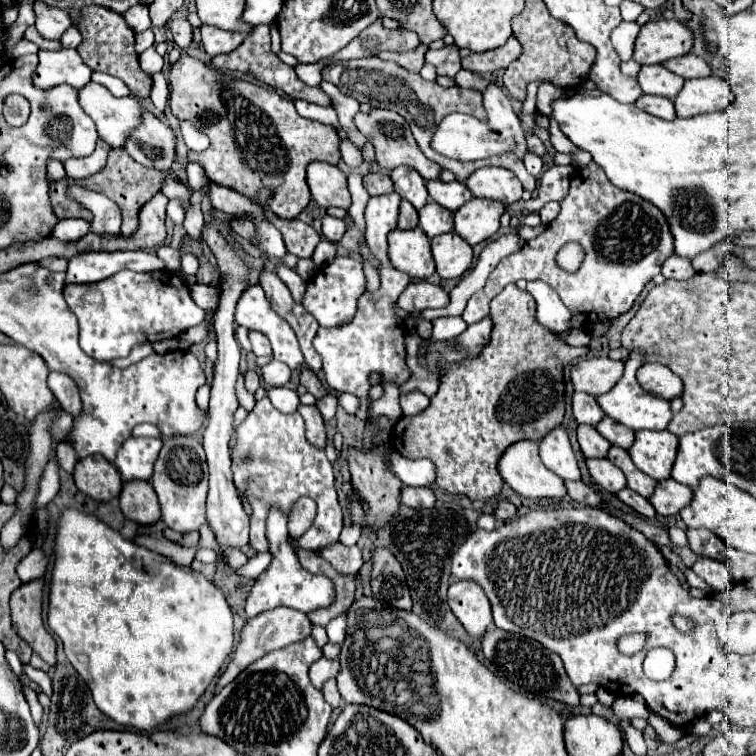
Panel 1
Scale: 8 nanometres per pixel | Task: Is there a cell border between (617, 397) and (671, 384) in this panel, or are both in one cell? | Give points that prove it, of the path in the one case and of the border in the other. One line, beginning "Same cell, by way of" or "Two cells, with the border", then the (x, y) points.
Two cells, with the border (644, 364), (637, 371), (639, 385), (647, 393), (670, 402)

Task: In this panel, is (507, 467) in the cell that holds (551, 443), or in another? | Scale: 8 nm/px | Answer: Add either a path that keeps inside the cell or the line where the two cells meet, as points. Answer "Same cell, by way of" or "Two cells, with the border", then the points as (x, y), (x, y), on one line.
Two cells, with the border (538, 442), (539, 455), (545, 467), (551, 469), (553, 473), (556, 473), (564, 480)

